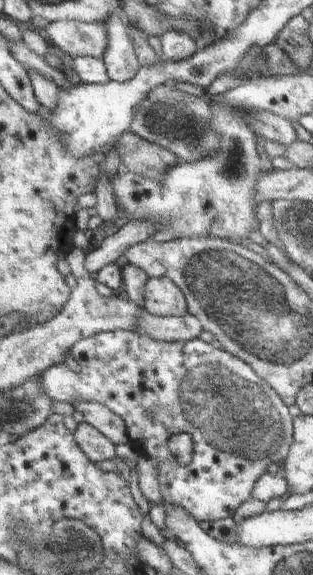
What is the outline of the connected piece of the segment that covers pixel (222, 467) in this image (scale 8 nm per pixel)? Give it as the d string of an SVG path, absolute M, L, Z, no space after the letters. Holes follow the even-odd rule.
M116 330L99 332L95 336L79 340L71 349L71 354L73 354L74 360L80 366L79 372L75 372L75 370L71 370L71 368L63 364L45 370L41 375L41 388L43 388L43 392L51 400L59 400L71 405L75 404L75 402L99 401L101 404L105 404L107 408L111 408L115 414L121 416L128 430L128 444L130 448L137 454L141 453L143 456L147 456L149 460L155 462L155 472L157 472L157 484L159 486L161 502L173 504L173 506L181 506L196 521L231 519L237 506L250 498L251 489L257 478L266 471L265 468L269 464L280 465L285 460L285 456L287 456L287 451L292 441L292 416L287 412L287 406L281 402L273 388L265 384L245 362L241 362L241 360L235 358L235 356L231 356L228 352L225 352L225 350L218 348L214 344L205 343L201 339L191 339L185 342L161 342L159 340L153 340L152 337L145 336L145 334L141 335L131 331ZM180 434L187 434L192 440L193 452L187 466L181 465L168 448L168 443L172 436Z

